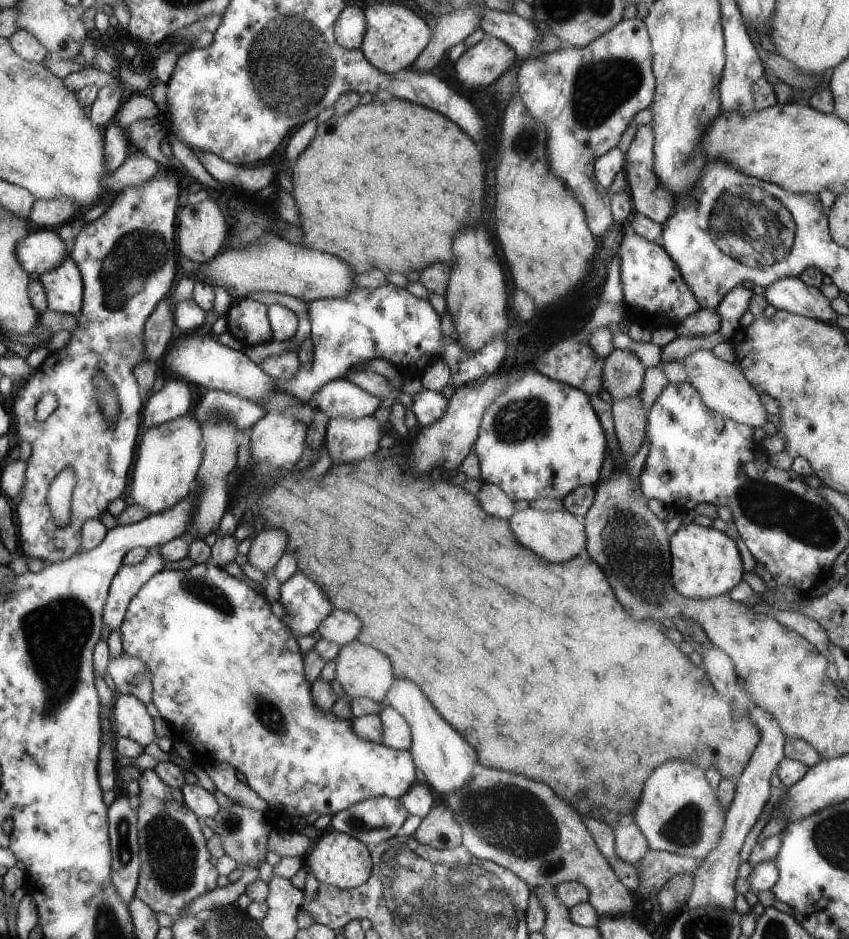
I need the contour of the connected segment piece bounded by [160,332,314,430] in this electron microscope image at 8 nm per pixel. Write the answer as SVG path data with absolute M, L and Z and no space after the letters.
M193 332L171 341L168 350L163 354L160 364L174 372L176 376L188 380L190 384L204 386L208 390L224 391L231 395L244 397L251 401L257 401L259 405L265 405L270 413L289 413L297 417L309 426L313 424L313 406L306 401L293 397L292 393L275 389L275 378L244 354L243 350L235 351L230 347L218 343L211 333L207 336L193 335Z

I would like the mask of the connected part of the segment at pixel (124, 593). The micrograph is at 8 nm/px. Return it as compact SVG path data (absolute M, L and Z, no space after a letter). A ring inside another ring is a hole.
M160 546L152 547L141 563L123 564L118 569L105 602L105 623L110 627L111 632L120 628L124 622L129 604L137 592L164 568L165 560L160 554L160 549Z

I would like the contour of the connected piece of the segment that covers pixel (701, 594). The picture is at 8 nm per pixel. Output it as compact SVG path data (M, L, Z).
M694 522L681 525L674 534L669 536L669 551L671 556L671 567L669 568L671 583L679 593L691 599L728 595L732 588L742 580L742 575L745 572L735 540L730 538L724 531L712 526L703 527Z

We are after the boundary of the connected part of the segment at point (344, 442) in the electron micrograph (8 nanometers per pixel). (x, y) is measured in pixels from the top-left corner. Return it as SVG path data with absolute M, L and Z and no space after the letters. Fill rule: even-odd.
M373 417L328 421L323 445L332 460L358 462L378 450L378 440L384 436L383 424Z

